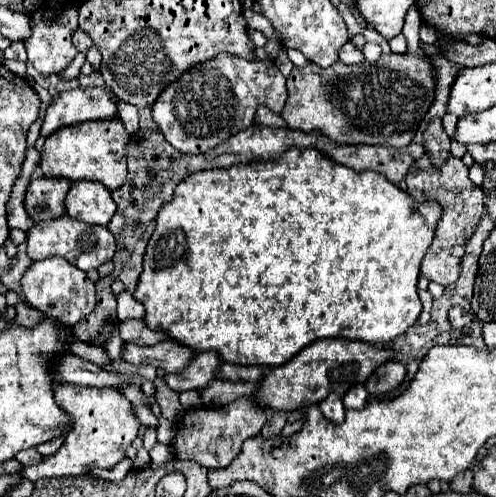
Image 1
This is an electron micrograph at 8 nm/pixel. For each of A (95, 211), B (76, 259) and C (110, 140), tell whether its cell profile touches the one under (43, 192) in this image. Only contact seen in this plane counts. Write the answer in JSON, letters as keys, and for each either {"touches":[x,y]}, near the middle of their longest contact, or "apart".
{"A":{"touches":[65,196]},"B":{"touches":[49,219]},"C":{"touches":[58,177]}}

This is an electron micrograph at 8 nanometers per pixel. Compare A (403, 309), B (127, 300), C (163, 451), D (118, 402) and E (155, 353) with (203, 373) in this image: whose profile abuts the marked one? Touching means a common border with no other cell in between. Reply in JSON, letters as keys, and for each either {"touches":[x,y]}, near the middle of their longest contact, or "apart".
{"A":{"touches":[210,350]},"B":"apart","C":"apart","D":"apart","E":{"touches":[182,369]}}

